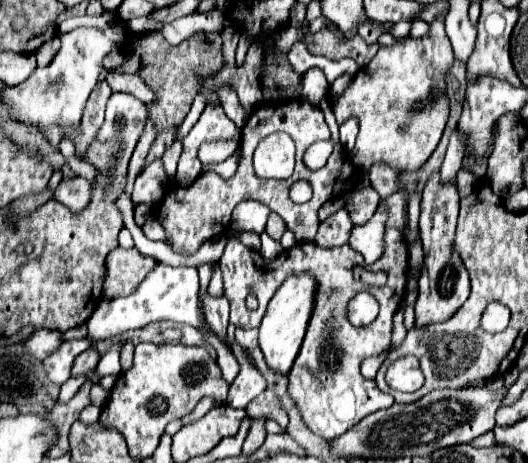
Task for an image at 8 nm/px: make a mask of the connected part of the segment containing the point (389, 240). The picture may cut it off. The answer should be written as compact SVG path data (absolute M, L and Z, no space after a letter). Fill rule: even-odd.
M387 228L385 236L387 250L373 266L367 266L361 260L359 252L353 252L351 246L331 248L323 250L311 242L299 242L291 250L281 252L275 260L269 260L263 264L263 258L259 252L247 248L237 238L227 240L225 252L219 260L219 266L223 270L223 282L225 282L225 296L231 304L231 322L239 328L259 328L261 318L267 310L269 300L277 292L283 280L287 280L293 274L309 272L317 278L319 290L317 290L317 308L313 310L313 320L309 322L309 332L305 334L301 352L289 372L289 394L297 402L305 424L325 440L333 440L347 430L351 430L355 424L359 424L365 416L389 408L395 400L391 394L385 394L377 388L373 380L365 380L361 376L361 362L369 356L379 356L385 352L391 344L391 320L401 302L405 300L405 288L407 288L407 272L409 272L409 246L403 240L403 232L397 228ZM363 266L369 272L387 272L387 284L385 286L367 286L361 280L353 278L353 268ZM367 290L373 294L381 306L379 316L373 324L365 328L355 328L349 324L345 316L345 308L349 300L361 292ZM253 292L259 300L257 310L249 310L245 306L247 294Z

